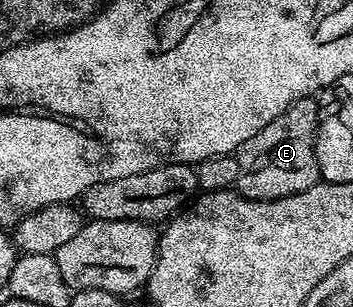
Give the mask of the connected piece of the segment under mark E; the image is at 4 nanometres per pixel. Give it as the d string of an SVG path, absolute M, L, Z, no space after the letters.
M313 97L301 98L292 104L272 124L260 128L252 140L244 140L244 144L236 152L239 162L239 176L236 183L237 193L244 198L256 200L276 200L284 196L292 196L296 192L304 192L319 181L314 138L318 134L319 103Z

